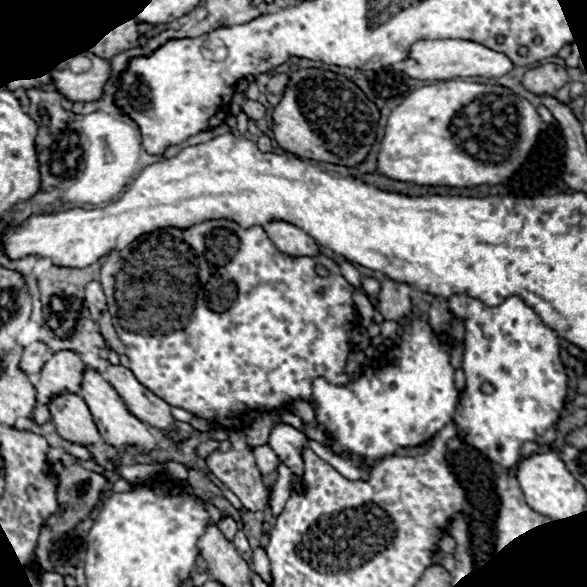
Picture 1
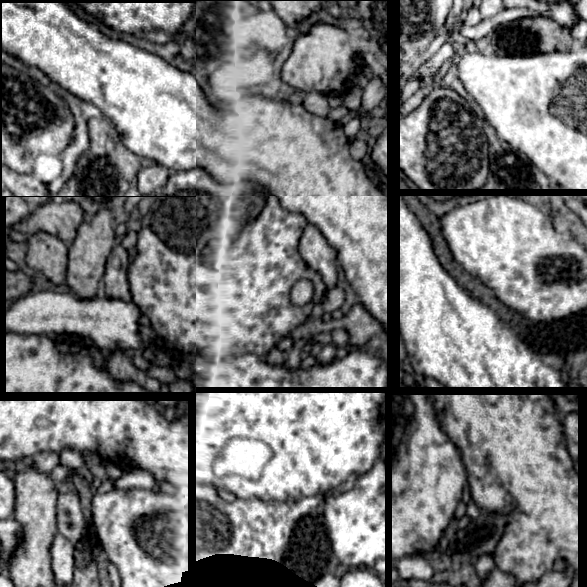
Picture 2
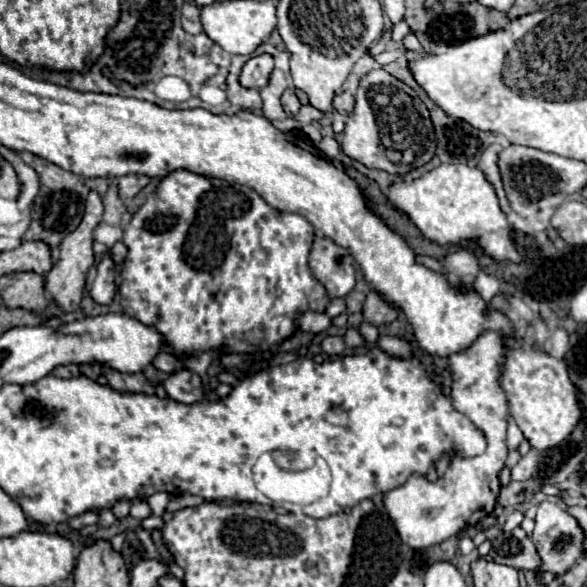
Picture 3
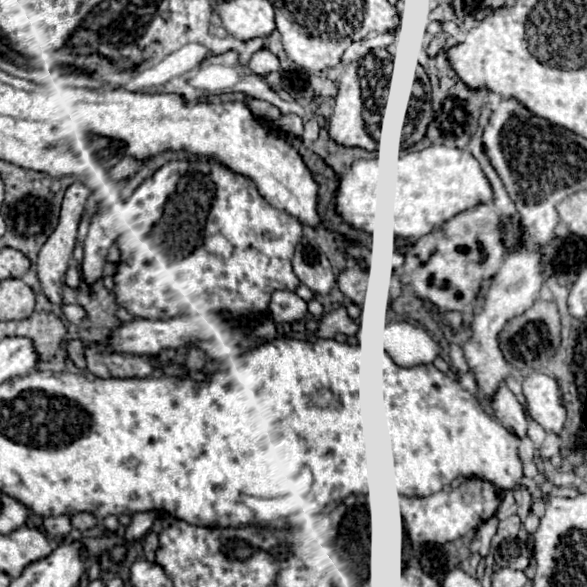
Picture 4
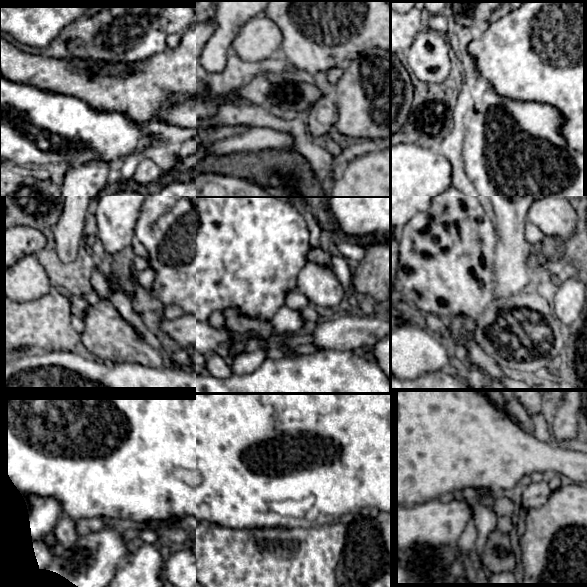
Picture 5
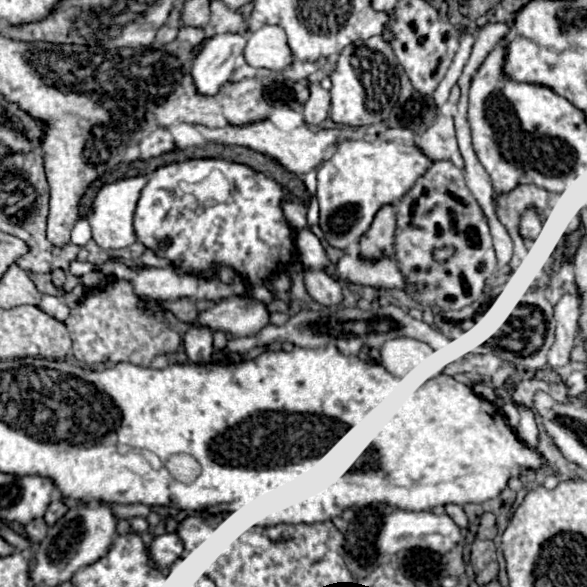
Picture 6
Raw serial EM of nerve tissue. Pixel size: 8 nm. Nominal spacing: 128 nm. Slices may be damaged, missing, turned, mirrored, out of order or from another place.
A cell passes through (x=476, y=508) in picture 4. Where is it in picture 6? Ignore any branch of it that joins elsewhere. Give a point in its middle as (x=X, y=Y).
(x=403, y=531)

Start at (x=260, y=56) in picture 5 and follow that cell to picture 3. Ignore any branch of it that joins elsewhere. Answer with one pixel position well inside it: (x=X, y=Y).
(x=240, y=26)

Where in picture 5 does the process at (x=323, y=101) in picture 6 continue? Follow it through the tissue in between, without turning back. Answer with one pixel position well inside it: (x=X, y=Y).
(x=319, y=123)

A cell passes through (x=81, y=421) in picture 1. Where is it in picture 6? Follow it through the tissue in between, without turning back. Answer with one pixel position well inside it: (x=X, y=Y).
(x=17, y=290)

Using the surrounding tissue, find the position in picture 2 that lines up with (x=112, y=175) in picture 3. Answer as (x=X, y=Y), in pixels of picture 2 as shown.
(x=144, y=153)

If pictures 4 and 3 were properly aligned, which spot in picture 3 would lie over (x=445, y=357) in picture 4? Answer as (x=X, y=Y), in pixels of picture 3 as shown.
(x=439, y=360)

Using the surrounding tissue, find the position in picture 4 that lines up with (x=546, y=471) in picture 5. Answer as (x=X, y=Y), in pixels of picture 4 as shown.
(x=543, y=474)

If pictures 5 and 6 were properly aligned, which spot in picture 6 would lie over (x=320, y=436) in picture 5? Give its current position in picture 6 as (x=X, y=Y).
(x=312, y=423)

